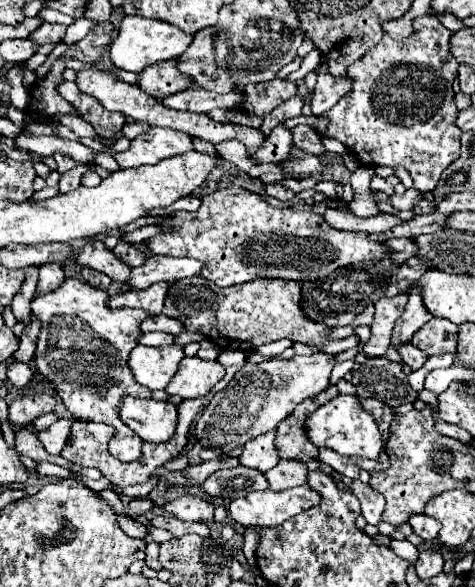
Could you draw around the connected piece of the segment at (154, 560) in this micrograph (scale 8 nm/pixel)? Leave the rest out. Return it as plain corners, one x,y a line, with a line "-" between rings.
150,543
150,545
146,547
146,565
148,565
150,569
154,569
154,571
160,571
160,569
162,569
162,567
160,567
160,561
158,561
158,549
160,549
158,543

